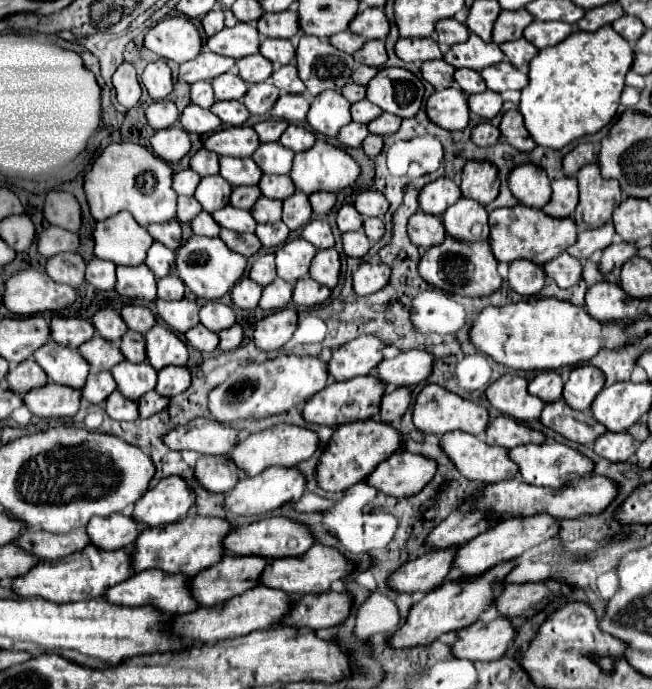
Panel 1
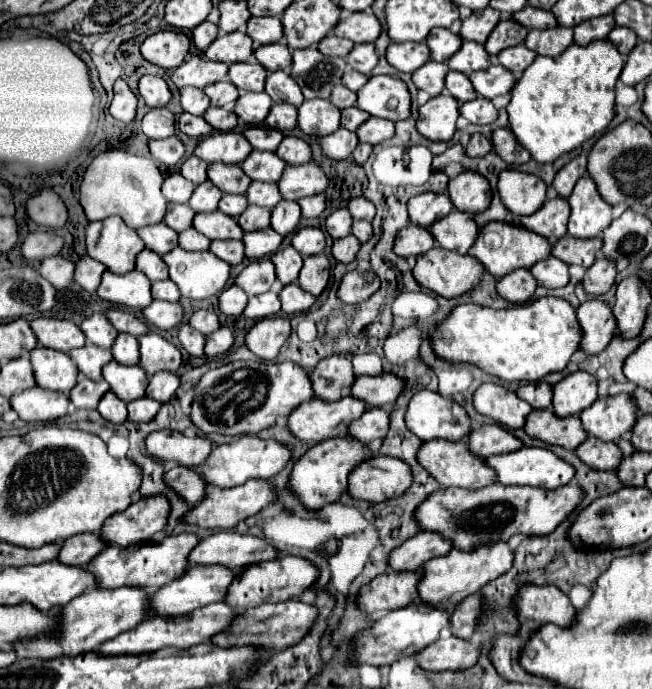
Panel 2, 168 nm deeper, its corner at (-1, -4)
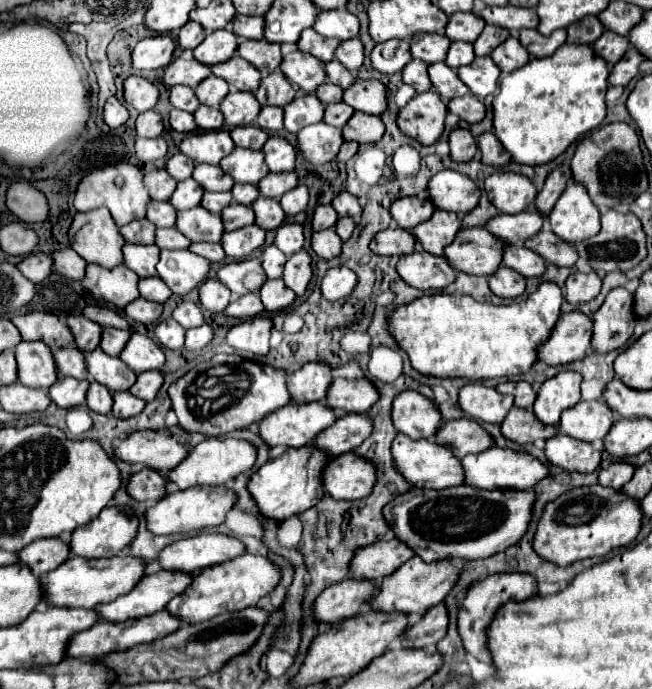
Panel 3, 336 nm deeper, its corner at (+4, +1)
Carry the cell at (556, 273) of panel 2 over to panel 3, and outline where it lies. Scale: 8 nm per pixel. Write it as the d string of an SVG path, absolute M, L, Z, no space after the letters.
M506 245L502 265L518 271L524 277L540 277L546 269L546 261L524 245Z

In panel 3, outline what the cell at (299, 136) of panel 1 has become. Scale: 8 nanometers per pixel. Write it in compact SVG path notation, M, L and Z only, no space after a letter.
M270 137L268 143L262 147L264 163L270 169L270 173L282 173L294 169L296 149L282 137Z

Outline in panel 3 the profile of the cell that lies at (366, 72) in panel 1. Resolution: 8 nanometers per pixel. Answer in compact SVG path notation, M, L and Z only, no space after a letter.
M332 59L328 65L324 65L324 71L326 71L328 81L334 83L334 85L340 85L342 89L348 89L356 81L354 75L342 63L338 63L336 59Z

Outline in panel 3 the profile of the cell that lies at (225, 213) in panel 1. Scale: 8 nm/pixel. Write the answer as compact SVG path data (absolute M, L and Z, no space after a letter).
M194 207L194 209L188 209L188 211L180 211L176 215L176 227L190 241L218 243L222 233L224 233L220 215L210 215L210 211L206 211L204 207Z

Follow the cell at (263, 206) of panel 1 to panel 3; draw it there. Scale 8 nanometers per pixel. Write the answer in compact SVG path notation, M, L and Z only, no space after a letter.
M238 203L228 205L220 213L220 217L222 217L222 223L224 223L226 231L234 231L234 229L240 229L240 227L246 227L246 225L254 223L254 211L252 211L252 207L238 205Z

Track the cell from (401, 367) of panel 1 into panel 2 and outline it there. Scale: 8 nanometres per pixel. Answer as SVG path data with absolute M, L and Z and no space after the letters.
M385 372L379 376L359 376L351 386L351 396L363 400L367 408L387 408L393 406L397 396L403 392L405 380Z

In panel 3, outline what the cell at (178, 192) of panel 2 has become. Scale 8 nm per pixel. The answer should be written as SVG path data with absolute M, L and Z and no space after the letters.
M164 169L146 173L144 185L148 187L150 199L154 199L154 201L168 201L170 195L174 193L174 189L176 189L176 181Z

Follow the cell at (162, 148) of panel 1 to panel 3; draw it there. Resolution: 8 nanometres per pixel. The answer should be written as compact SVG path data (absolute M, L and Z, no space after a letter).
M138 137L134 143L134 149L136 149L136 159L140 163L152 163L152 161L158 161L166 155L168 145L162 137L154 137L154 139Z

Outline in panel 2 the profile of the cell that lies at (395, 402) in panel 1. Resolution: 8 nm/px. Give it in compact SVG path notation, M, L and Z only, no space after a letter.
M369 408L365 416L349 426L349 434L363 444L371 444L377 438L385 438L389 430L389 412L383 408Z

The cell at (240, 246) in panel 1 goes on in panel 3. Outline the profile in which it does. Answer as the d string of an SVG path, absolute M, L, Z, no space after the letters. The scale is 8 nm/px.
M192 243L188 249L192 253L196 253L196 255L200 255L200 257L212 261L212 263L218 263L218 261L222 261L226 257L224 249L218 243Z

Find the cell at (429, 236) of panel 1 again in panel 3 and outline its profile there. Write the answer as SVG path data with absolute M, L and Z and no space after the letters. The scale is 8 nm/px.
M392 227L392 229L384 229L380 233L376 233L376 237L370 243L370 249L376 255L406 255L412 253L416 245L414 235L410 235L410 231L400 229L400 227Z

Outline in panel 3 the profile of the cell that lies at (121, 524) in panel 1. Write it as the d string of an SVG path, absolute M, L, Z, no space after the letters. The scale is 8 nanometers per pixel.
M60 537L56 539L38 539L24 547L18 555L18 563L30 567L32 575L44 577L48 571L56 569L68 559L68 543Z

